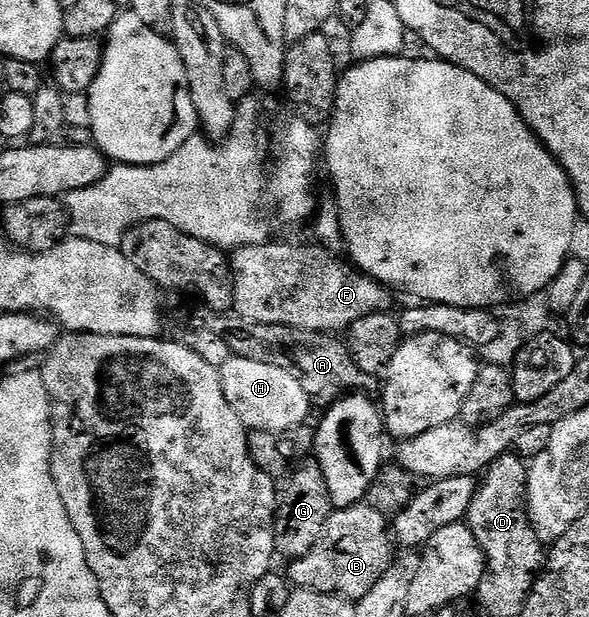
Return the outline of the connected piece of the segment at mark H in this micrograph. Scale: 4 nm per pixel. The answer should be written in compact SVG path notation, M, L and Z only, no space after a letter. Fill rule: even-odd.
M232 357L221 367L224 397L250 431L287 431L307 422L312 400L304 385L285 367Z

